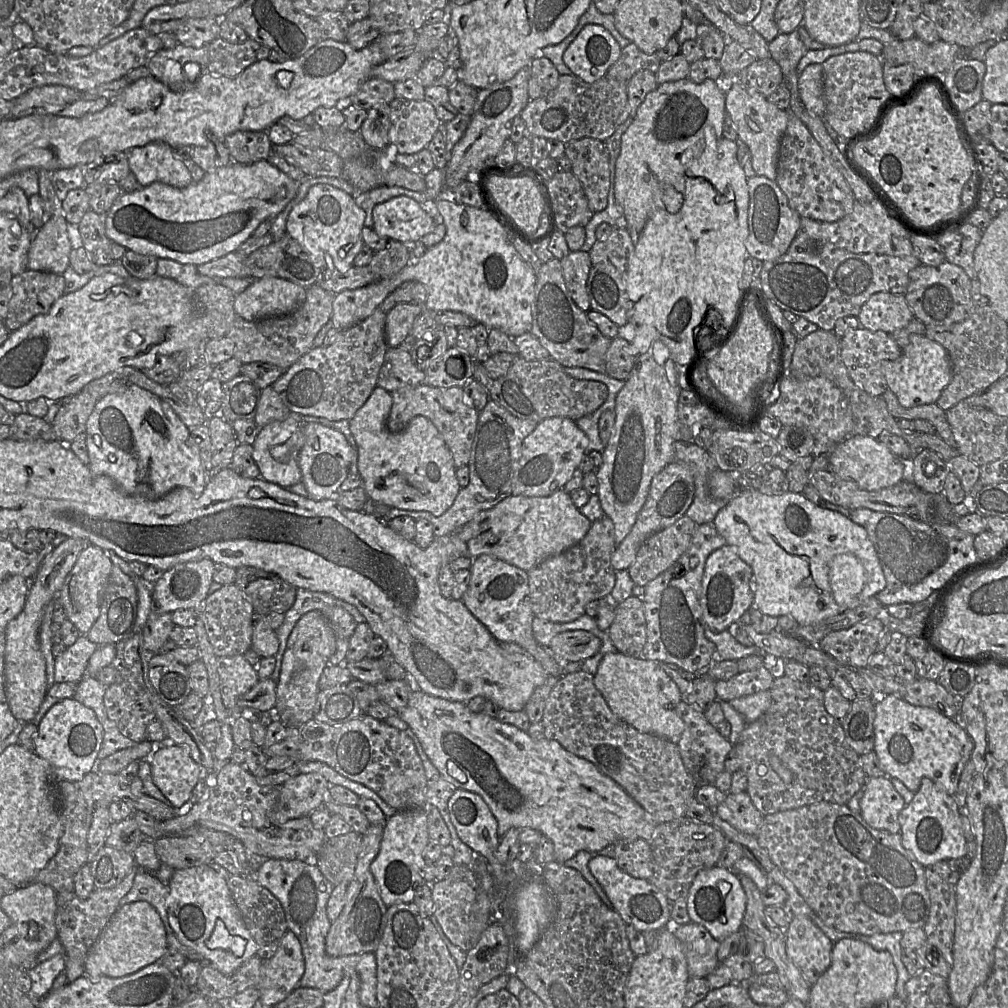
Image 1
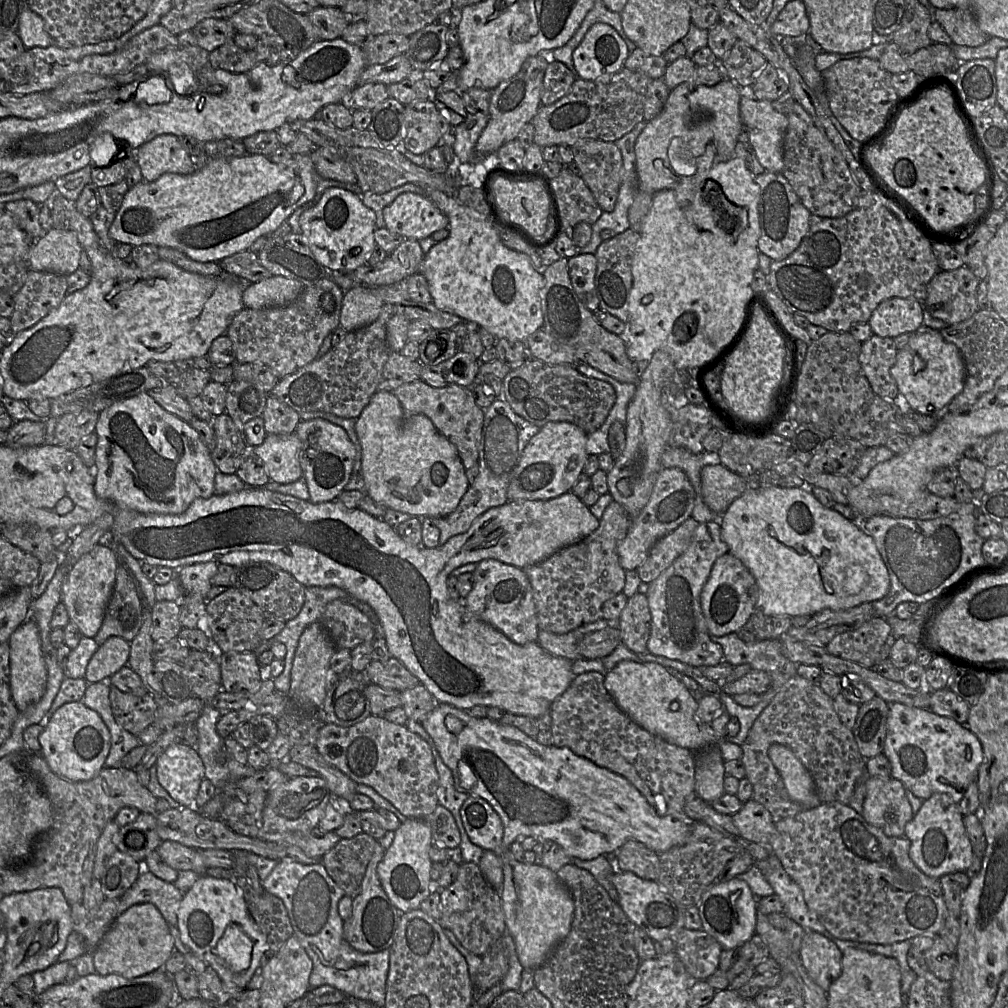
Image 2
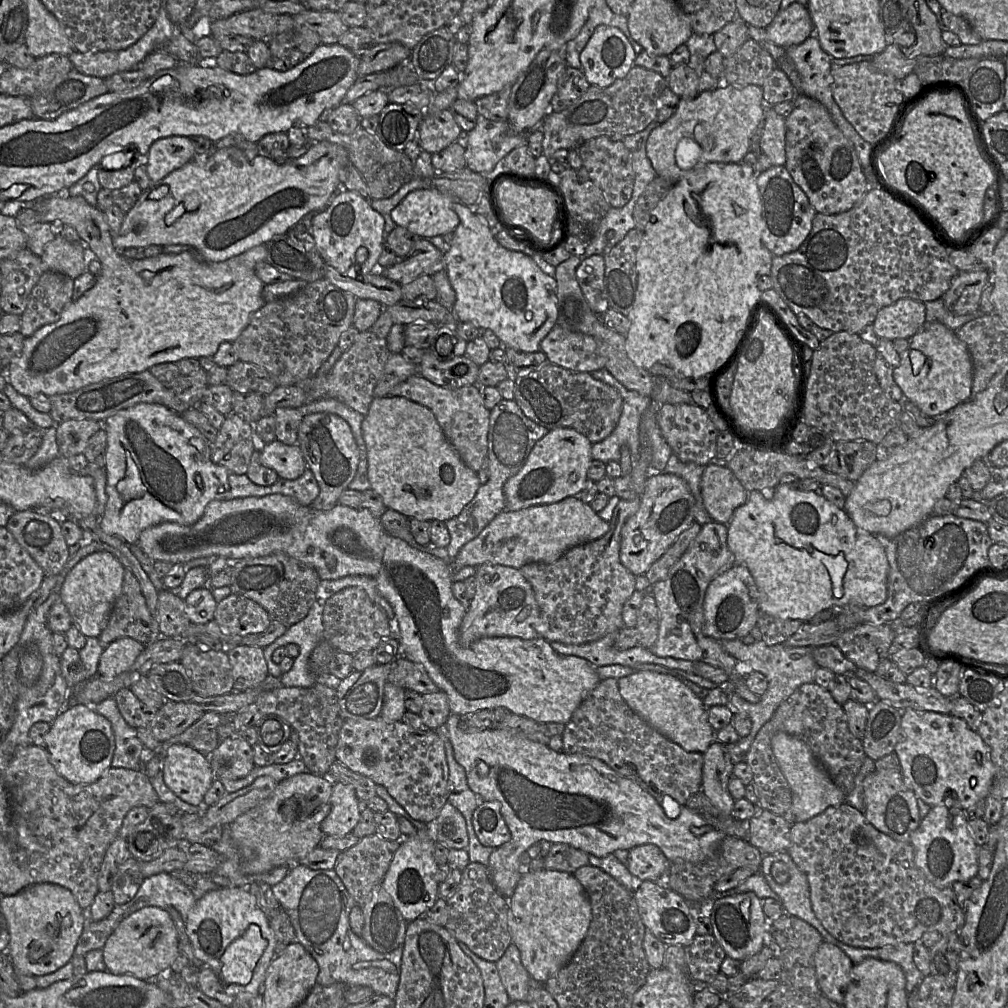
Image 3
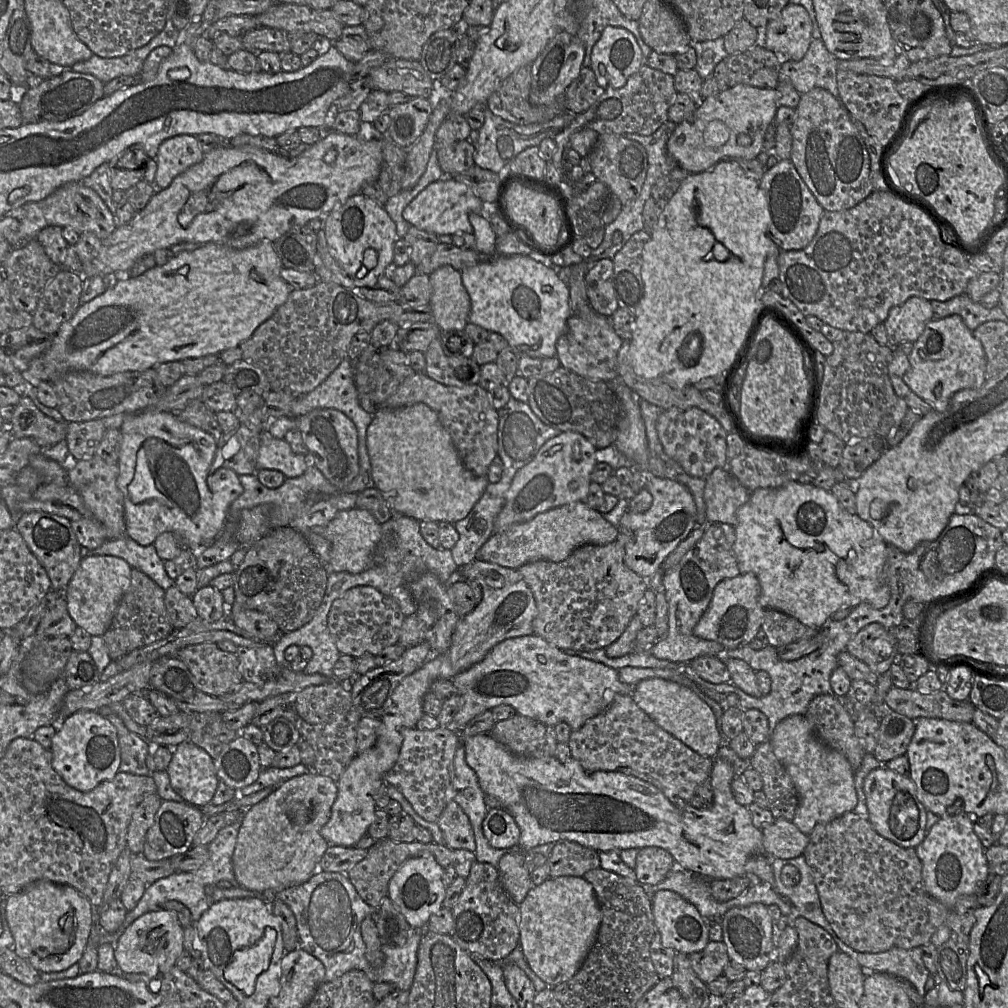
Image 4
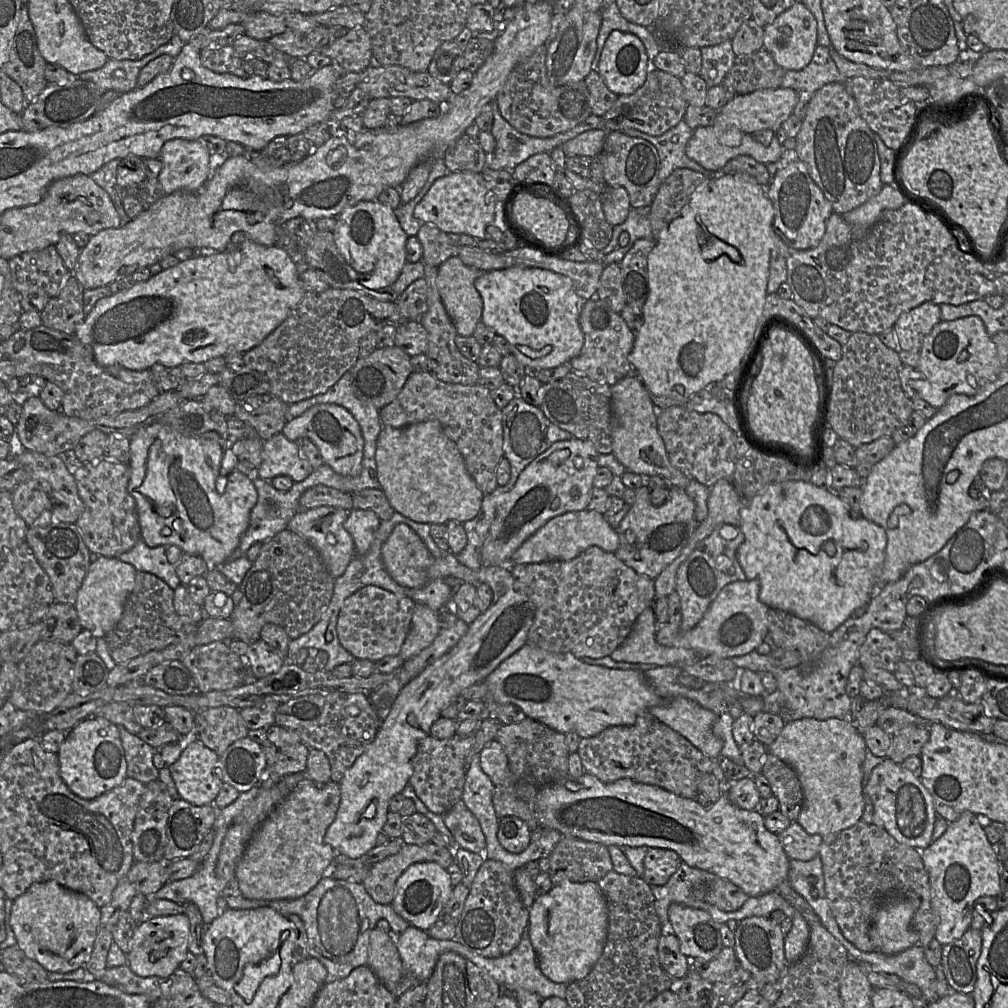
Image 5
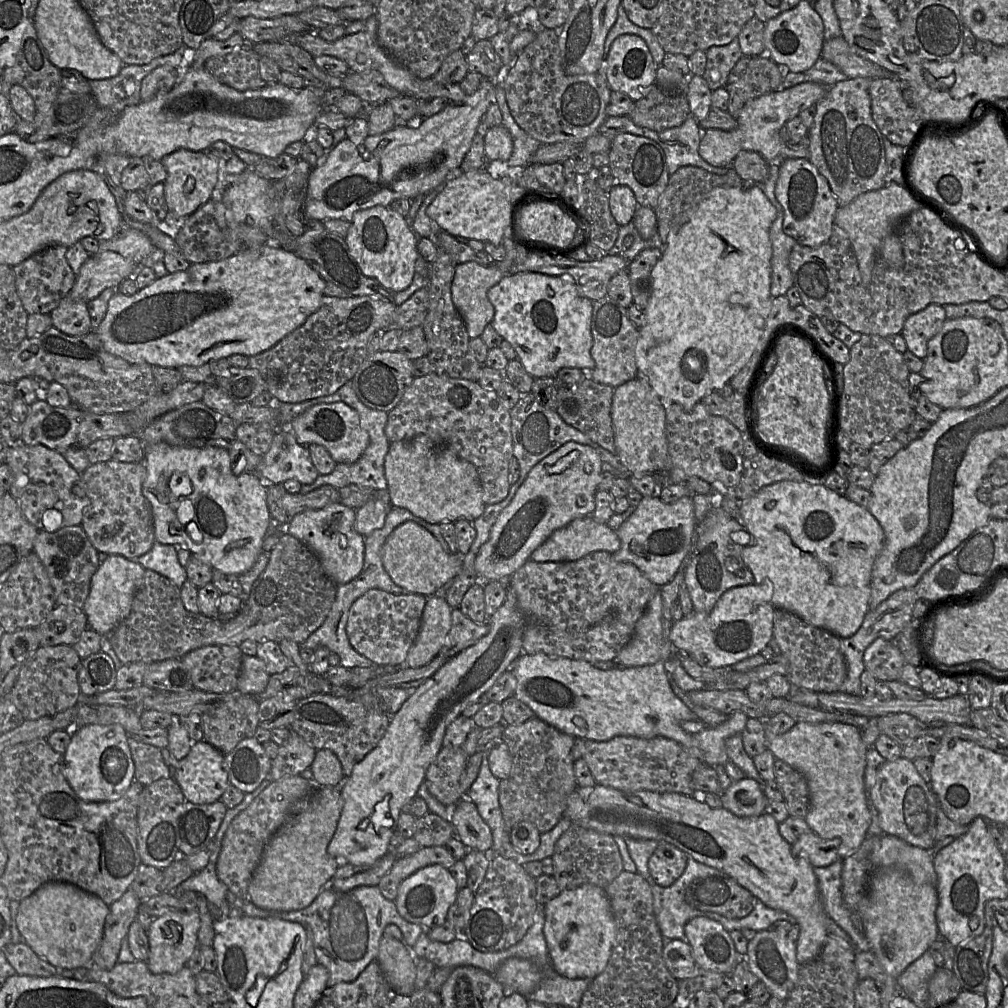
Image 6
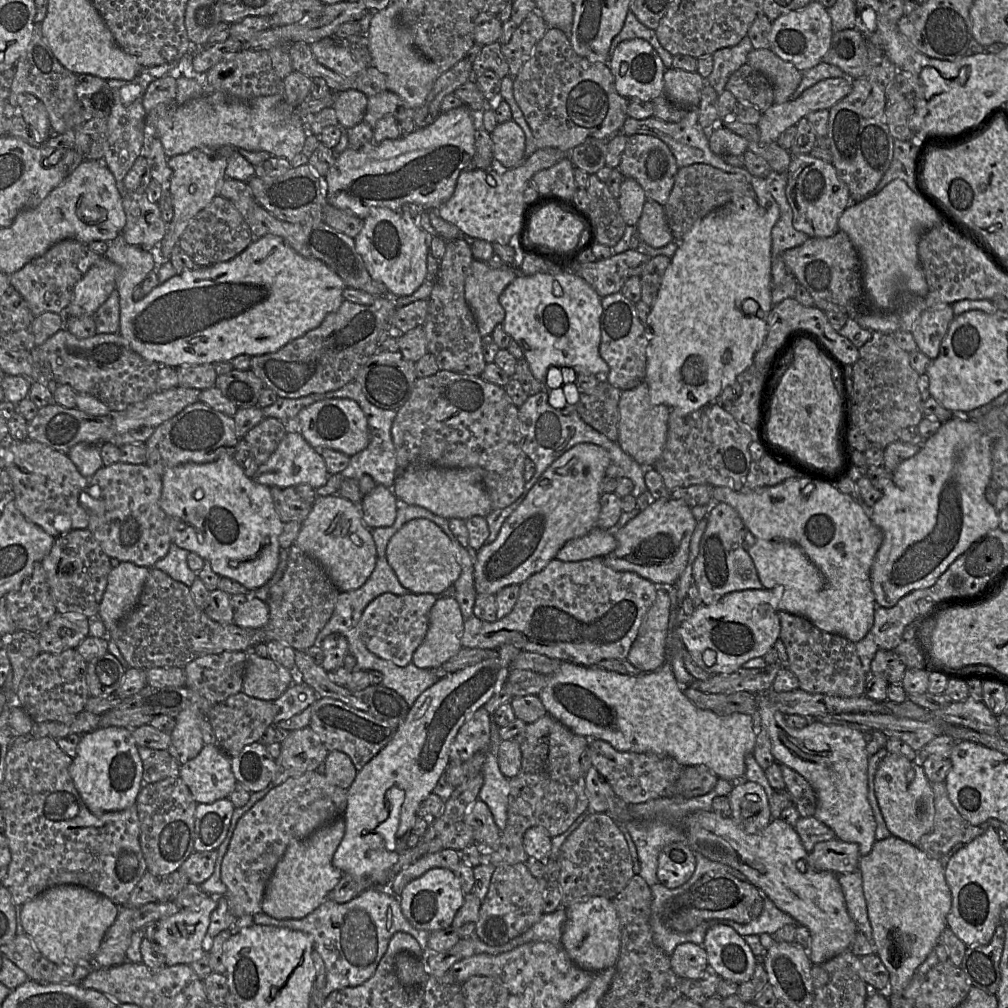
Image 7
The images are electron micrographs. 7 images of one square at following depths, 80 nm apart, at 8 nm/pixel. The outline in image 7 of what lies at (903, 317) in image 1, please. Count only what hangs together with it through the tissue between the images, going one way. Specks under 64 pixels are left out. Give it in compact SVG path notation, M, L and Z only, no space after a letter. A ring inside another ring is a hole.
M937 304L923 311L911 331L917 349L931 360L937 358L941 343L954 318L950 304Z

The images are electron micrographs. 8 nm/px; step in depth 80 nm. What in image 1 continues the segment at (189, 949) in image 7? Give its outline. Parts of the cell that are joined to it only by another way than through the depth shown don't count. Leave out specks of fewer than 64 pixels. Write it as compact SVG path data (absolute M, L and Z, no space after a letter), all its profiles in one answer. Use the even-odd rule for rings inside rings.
M135 901L121 905L88 951L83 962L84 975L90 978L119 978L130 975L157 962L167 948L167 933L163 921L150 903Z

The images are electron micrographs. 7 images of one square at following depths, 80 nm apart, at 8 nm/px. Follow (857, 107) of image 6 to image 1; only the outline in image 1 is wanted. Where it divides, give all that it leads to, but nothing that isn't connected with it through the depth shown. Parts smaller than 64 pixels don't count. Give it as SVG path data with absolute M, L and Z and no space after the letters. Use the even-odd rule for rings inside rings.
M789 109L787 129L778 155L776 183L787 197L790 207L802 218L836 222L852 210L856 200L842 173L832 164L808 127Z

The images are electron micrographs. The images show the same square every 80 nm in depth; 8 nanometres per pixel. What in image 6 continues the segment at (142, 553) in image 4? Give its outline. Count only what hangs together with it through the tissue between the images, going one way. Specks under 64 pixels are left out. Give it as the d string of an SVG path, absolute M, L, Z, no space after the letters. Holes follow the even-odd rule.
M155 542L147 553L129 560L165 576L178 587L187 581L186 569L179 563L177 549L173 545Z

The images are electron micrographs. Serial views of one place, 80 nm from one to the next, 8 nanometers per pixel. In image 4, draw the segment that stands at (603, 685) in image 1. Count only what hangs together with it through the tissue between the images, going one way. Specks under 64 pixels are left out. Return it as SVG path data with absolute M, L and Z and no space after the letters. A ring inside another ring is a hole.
M662 678L642 680L632 688L634 702L662 729L699 755L714 758L723 744L723 733L712 709L690 688Z

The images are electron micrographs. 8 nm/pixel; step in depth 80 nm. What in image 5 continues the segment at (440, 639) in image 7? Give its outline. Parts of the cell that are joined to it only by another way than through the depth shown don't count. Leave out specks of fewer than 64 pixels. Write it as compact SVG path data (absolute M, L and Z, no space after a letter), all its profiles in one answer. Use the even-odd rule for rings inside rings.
M417 604L412 616L409 633L401 647L403 660L414 657L430 646L441 628L441 617L438 611L425 604Z

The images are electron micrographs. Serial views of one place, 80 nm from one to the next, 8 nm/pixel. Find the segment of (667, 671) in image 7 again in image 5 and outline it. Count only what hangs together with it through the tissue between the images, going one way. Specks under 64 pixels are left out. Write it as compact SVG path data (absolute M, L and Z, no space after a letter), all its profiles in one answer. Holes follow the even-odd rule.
M528 643L504 660L485 681L493 707L502 704L517 705L528 718L564 734L575 732L581 738L596 736L610 726L633 725L638 716L665 700L657 694L641 670L588 664L570 653L550 652Z

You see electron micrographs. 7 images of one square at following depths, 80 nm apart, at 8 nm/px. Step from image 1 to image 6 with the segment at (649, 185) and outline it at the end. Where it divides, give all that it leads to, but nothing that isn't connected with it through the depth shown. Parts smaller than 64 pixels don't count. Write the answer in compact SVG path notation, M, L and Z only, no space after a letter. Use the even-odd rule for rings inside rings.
M807 82L788 89L777 89L746 102L736 117L736 129L707 129L702 132L699 155L715 167L731 166L741 151L758 152L769 164L783 162L789 158L809 158L808 147L791 149L787 143L781 141L779 131L802 111L814 107L826 95L828 89L829 87L819 83Z

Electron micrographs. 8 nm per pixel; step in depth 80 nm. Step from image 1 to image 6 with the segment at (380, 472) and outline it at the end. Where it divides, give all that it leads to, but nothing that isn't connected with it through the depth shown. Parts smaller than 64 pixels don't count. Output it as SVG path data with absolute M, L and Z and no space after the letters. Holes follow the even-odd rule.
M427 436L390 443L384 462L390 502L431 524L480 517L487 504L476 468L448 447L436 449Z

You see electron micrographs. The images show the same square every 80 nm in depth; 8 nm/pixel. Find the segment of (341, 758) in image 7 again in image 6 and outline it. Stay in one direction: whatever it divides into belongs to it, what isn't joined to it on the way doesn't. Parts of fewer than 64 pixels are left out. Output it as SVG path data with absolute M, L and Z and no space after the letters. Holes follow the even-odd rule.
M318 749L310 767L312 781L318 786L339 787L344 780L342 764L329 749Z

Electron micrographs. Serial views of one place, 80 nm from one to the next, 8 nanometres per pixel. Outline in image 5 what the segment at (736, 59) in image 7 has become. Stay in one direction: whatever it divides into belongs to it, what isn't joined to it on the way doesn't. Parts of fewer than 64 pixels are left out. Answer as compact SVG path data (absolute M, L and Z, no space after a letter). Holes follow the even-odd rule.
M731 40L699 49L702 54L702 67L699 75L708 88L721 85L737 57L733 52Z

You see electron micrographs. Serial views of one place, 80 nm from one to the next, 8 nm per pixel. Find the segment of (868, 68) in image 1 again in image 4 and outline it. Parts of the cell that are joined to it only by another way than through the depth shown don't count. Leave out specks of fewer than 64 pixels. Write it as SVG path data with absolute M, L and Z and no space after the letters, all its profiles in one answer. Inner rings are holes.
M850 70L837 71L838 98L848 110L852 118L863 125L866 132L877 139L886 148L893 145L906 122L911 108L911 101L905 99L896 89L896 81L887 77L865 75Z

